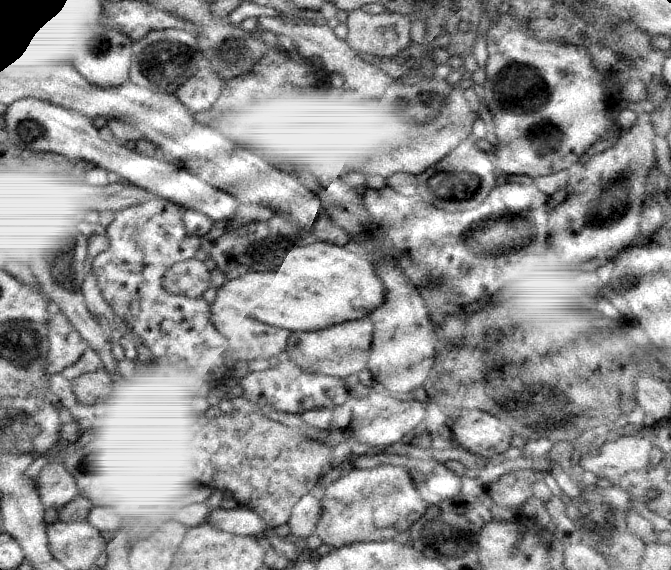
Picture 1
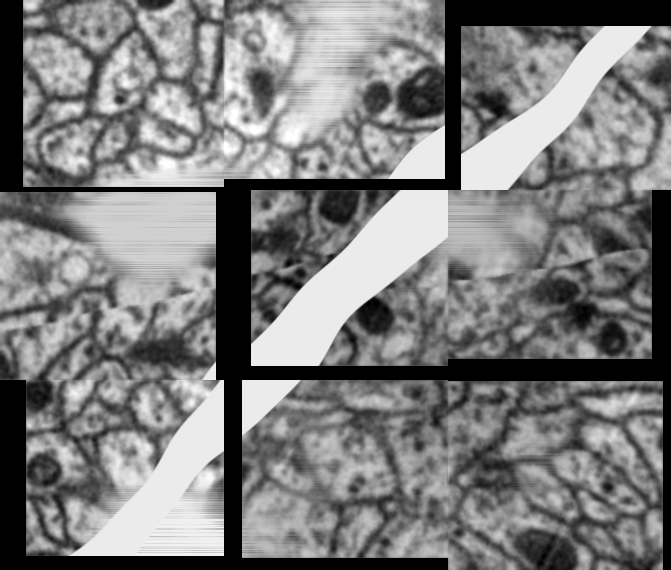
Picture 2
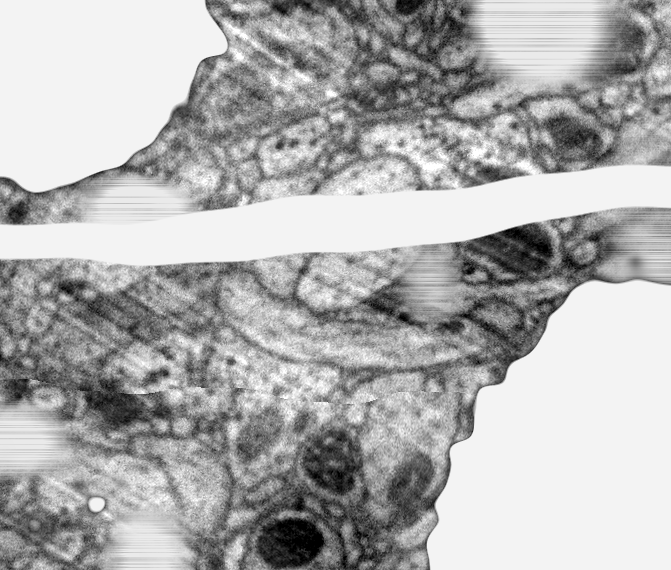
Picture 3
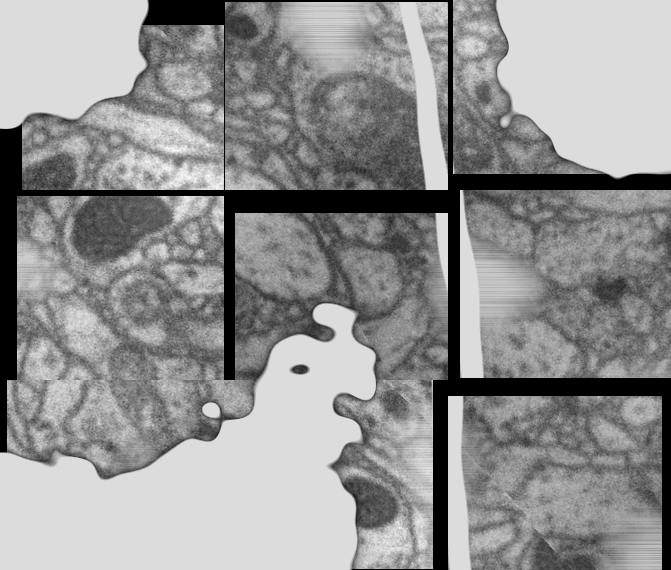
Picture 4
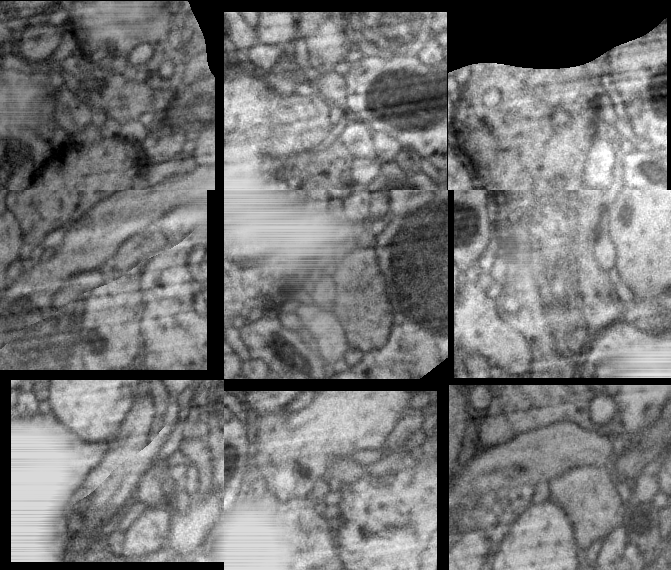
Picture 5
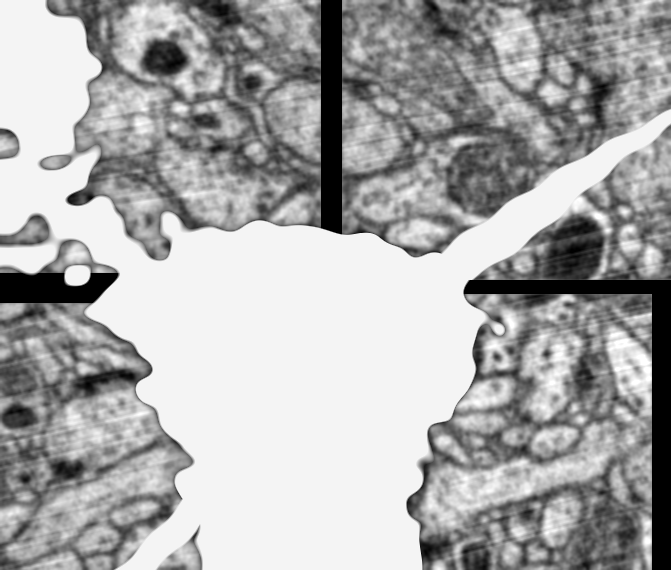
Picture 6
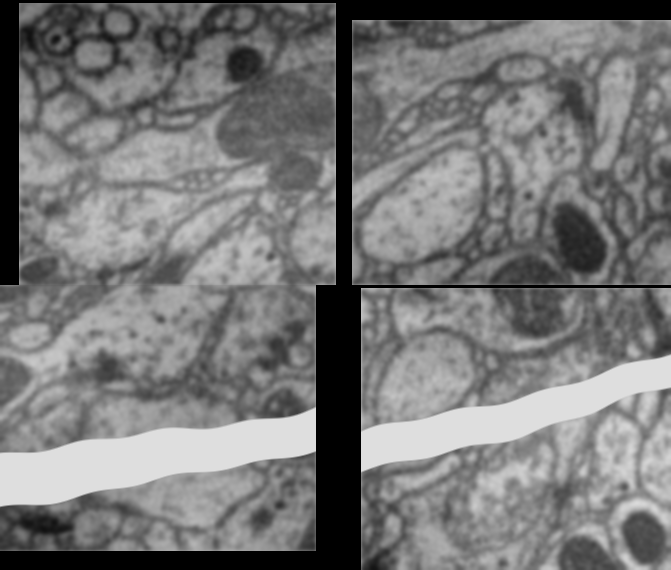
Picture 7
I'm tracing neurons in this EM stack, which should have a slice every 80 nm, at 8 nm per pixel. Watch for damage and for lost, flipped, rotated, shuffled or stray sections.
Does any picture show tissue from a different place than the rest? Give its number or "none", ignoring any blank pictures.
2

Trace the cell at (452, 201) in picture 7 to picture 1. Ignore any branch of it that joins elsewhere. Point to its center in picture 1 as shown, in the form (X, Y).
(298, 288)

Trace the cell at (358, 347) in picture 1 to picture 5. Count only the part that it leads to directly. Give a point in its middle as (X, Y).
(588, 496)

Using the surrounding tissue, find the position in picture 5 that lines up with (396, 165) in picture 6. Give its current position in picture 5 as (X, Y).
(655, 305)

